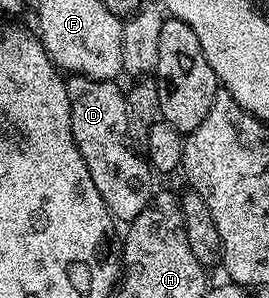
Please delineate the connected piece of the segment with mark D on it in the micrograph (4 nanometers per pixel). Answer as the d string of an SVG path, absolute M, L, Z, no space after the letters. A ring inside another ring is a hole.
M81 74L72 75L66 81L67 96L71 104L71 132L83 160L87 164L87 172L91 172L91 180L95 180L95 188L99 188L99 196L103 196L103 204L107 204L110 214L118 223L128 224L148 208L153 200L154 171L148 161L140 153L132 150L130 139L127 137L127 104L125 90L117 87L113 80L103 78L84 78Z

